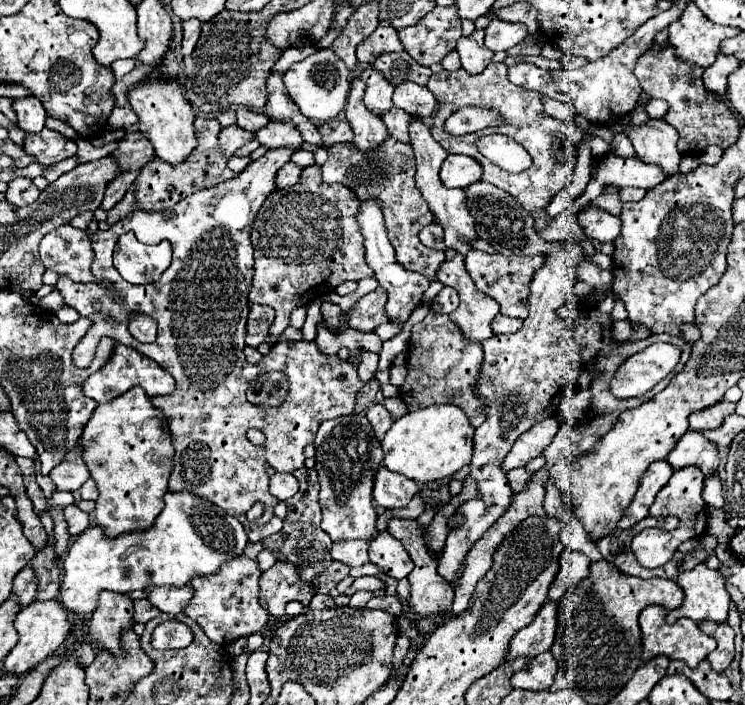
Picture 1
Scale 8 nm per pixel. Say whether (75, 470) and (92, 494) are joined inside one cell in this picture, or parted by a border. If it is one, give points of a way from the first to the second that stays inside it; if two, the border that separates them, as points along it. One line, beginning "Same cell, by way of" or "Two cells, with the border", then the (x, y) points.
Two cells, with the border (72, 492), (78, 490), (89, 479)

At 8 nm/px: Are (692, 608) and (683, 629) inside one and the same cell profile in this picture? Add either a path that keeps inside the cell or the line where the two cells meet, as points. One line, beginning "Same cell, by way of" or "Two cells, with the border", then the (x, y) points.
Two cells, with the border (667, 611), (666, 620), (668, 624), (673, 624), (674, 622), (678, 621), (678, 618), (683, 617), (692, 619), (694, 620), (694, 622), (698, 623)

